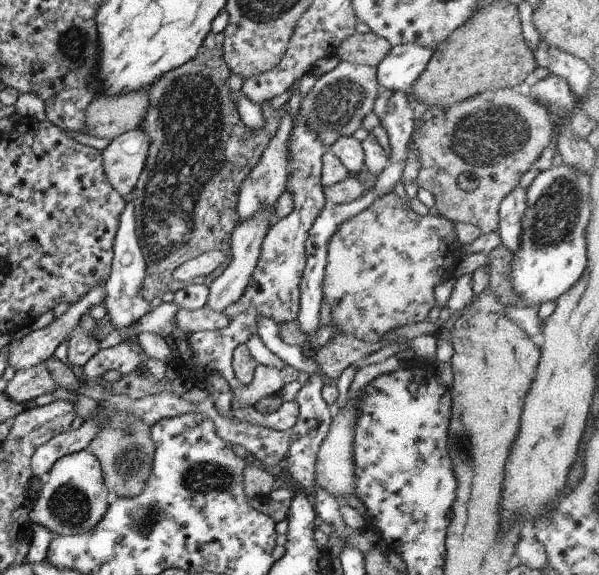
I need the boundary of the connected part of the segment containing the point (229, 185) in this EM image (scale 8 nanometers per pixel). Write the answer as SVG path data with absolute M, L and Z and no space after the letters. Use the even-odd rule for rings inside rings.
M208 31L195 57L159 76L147 90L149 101L137 128L148 137L149 145L144 168L136 181L130 201L137 242L145 260L145 275L137 293L146 302L166 292L165 287L173 281L171 272L184 261L212 249L228 254L233 222L237 218L235 208L240 183L258 162L276 130L279 118L286 113L286 106L273 109L269 101L266 101L259 105L264 119L264 126L259 131L251 131L242 124L229 97L226 79L230 72L221 56L222 43L222 33Z

